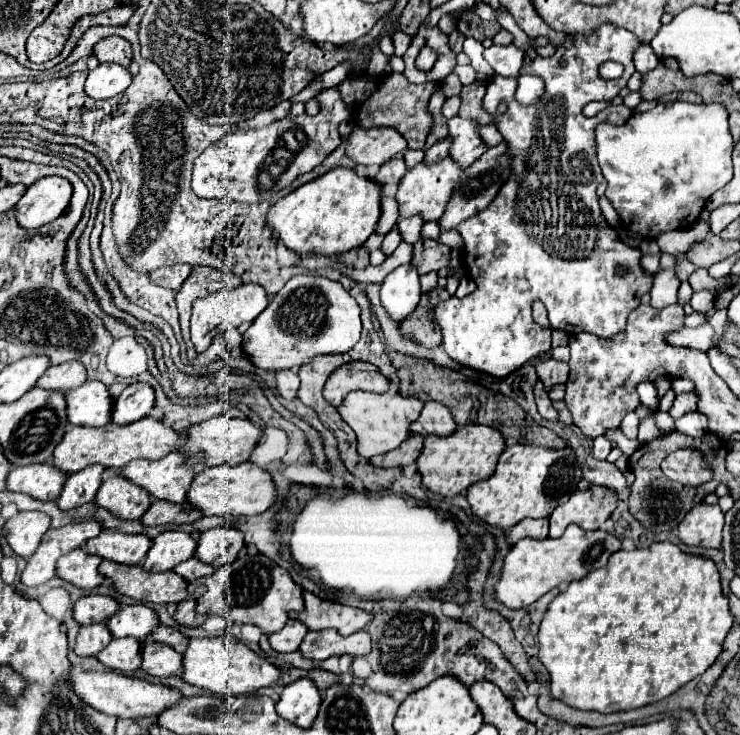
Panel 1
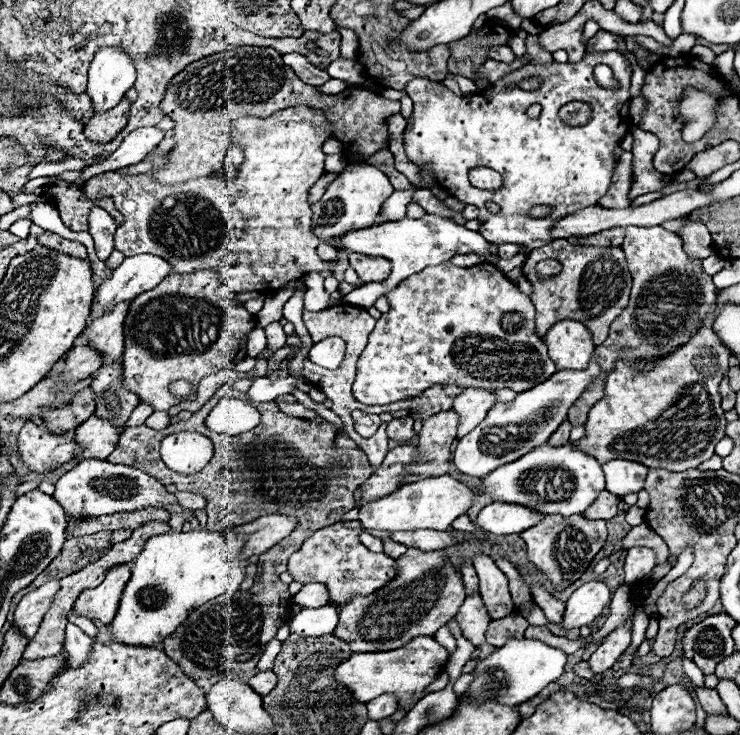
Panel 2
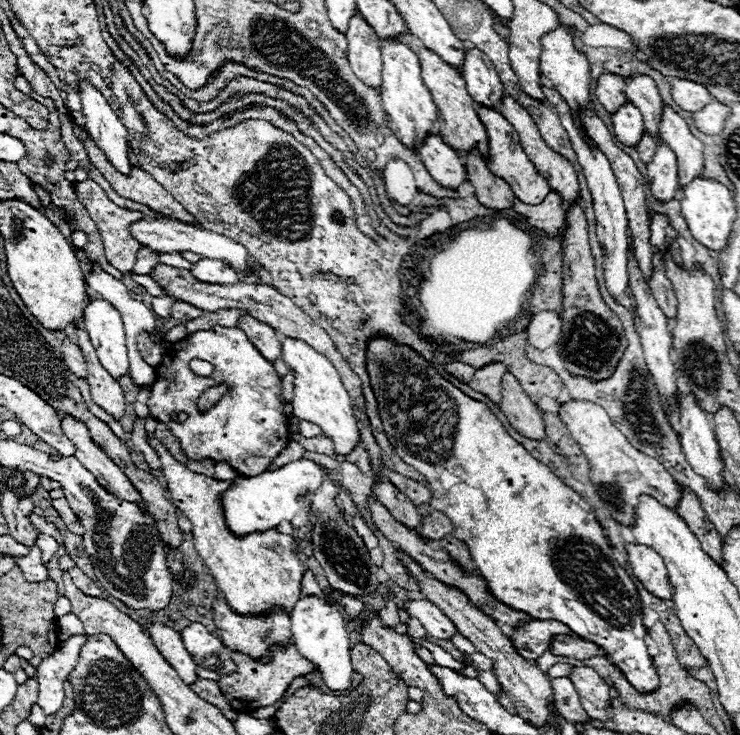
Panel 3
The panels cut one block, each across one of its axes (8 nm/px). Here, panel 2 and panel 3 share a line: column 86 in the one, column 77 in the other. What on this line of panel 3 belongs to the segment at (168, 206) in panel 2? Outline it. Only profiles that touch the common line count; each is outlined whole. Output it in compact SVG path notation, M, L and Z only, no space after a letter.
M84 180L84 182L74 182L74 190L76 190L76 196L80 200L80 204L86 206L86 210L90 212L90 218L96 222L98 230L102 232L102 242L104 242L104 248L106 248L106 258L108 262L120 270L120 272L130 272L134 262L136 262L136 256L138 256L138 250L140 250L140 242L132 236L130 232L130 226L132 222L136 220L142 220L146 218L142 212L138 210L126 210L126 208L120 208L116 206L108 196L106 192L102 190L100 184L96 184L94 180Z

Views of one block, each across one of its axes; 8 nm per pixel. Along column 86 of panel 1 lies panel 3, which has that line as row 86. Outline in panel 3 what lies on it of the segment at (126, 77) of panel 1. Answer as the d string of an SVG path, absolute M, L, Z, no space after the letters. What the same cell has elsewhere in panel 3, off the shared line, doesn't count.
M80 80L78 90L82 102L82 114L86 120L86 130L90 138L110 156L110 162L120 170L130 170L130 160L126 154L128 134L118 116L112 112L106 98L92 86L90 80Z

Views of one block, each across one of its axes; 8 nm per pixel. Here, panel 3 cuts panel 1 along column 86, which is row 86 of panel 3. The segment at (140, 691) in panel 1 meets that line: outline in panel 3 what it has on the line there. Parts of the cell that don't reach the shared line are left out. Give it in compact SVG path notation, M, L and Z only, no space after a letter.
M672 78L670 88L672 88L674 102L688 112L696 112L698 108L704 108L706 104L710 104L710 100L714 100L714 96L702 84L692 80Z

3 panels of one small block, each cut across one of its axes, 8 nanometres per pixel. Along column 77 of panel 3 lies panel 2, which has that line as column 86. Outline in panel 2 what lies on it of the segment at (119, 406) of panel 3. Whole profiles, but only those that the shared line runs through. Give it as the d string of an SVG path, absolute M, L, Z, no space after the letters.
M132 300L116 304L110 312L92 320L92 326L86 328L88 344L98 348L104 354L104 362L120 360L124 354L124 318L128 314Z

